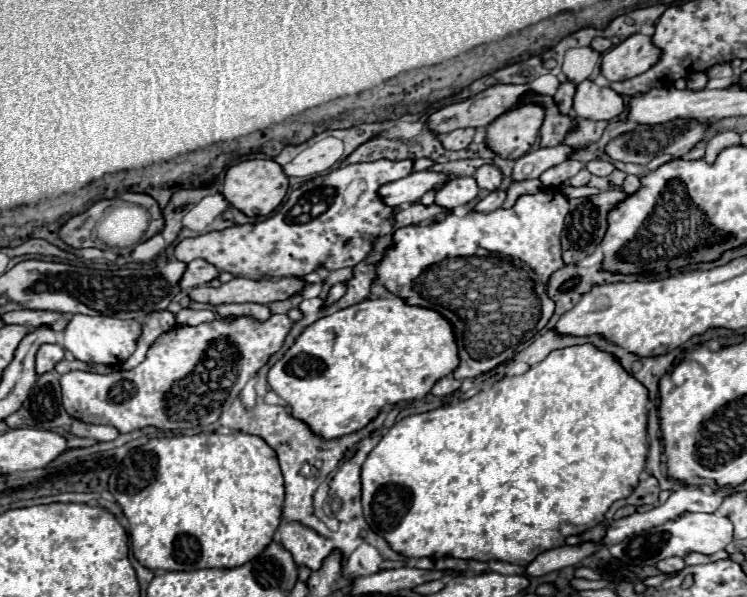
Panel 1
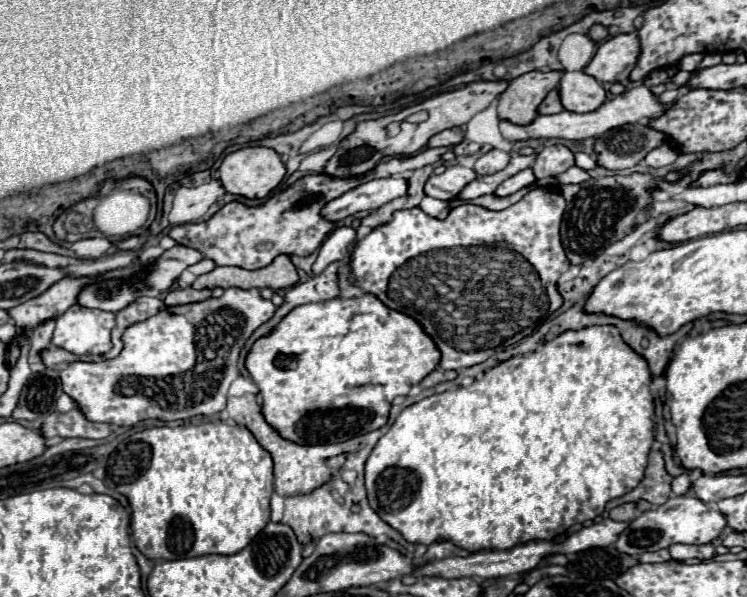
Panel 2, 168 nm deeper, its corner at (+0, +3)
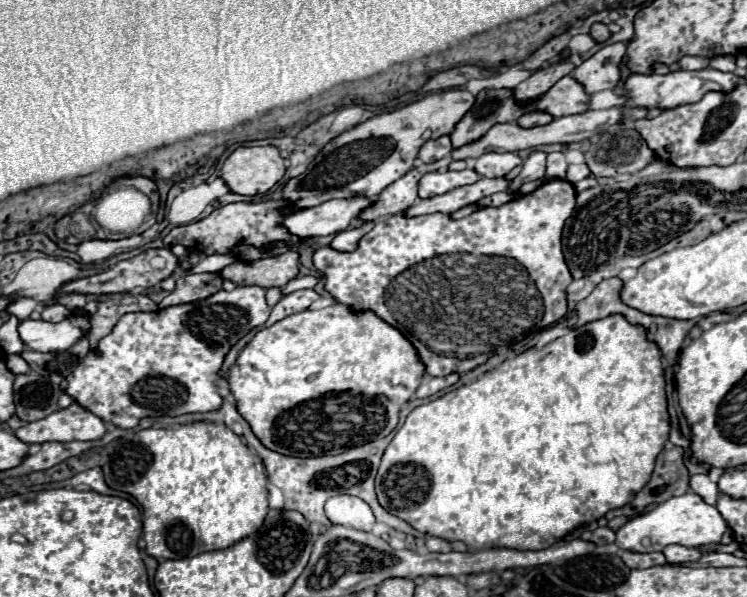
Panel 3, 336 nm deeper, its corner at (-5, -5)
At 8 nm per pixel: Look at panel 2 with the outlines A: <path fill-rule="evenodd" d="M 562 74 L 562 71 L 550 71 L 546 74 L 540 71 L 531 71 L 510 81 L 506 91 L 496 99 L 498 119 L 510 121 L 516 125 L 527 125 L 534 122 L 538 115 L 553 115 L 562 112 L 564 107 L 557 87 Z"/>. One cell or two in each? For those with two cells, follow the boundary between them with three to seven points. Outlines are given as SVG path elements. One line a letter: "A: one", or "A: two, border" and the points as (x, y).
A: two, border (556, 87), (539, 104), (539, 114)

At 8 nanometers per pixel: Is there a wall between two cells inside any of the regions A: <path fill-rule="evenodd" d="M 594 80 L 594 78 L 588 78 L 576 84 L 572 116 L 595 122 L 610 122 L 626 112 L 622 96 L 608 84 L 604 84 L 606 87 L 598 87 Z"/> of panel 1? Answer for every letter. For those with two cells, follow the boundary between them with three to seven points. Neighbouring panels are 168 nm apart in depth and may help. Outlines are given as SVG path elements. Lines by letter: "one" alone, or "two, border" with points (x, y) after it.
A: one

